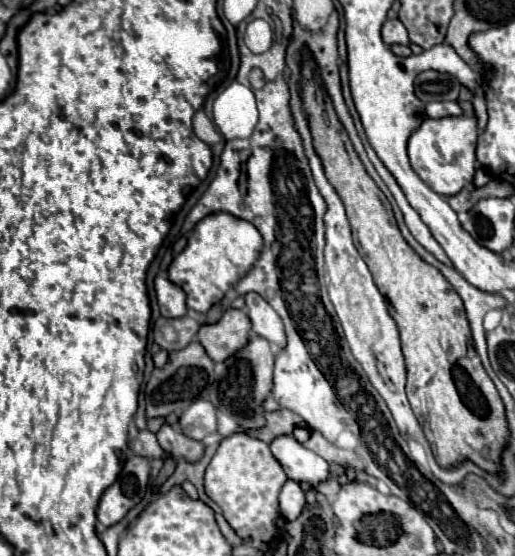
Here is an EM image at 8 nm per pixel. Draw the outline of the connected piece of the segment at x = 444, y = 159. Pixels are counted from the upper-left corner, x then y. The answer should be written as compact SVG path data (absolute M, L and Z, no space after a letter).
M445 116L425 118L423 124L409 136L407 152L415 174L441 196L451 196L473 182L475 174L475 146L477 146L477 118L475 116Z

